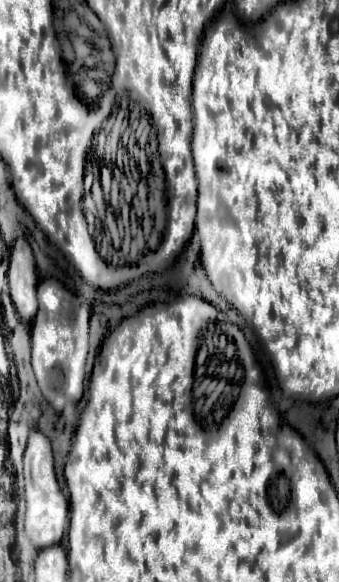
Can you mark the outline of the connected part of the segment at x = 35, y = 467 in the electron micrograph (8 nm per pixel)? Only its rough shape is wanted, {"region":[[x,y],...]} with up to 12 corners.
{"region":[[30,432],[26,534],[58,544],[70,522],[54,474],[50,440]]}

